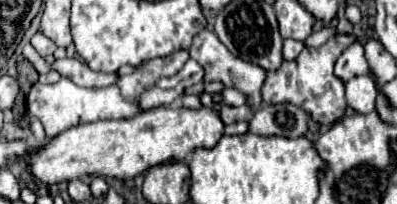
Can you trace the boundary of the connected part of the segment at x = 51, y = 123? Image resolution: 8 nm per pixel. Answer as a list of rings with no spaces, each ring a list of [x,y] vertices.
[[[61,77],[53,85],[35,83],[27,97],[27,111],[43,123],[47,137],[55,137],[57,133],[63,133],[73,125],[83,125],[83,123],[103,121],[103,119],[123,119],[139,113],[135,103],[125,101],[125,97],[121,97],[117,85],[111,85],[105,89],[87,89],[87,87],[75,85],[65,77]]]

